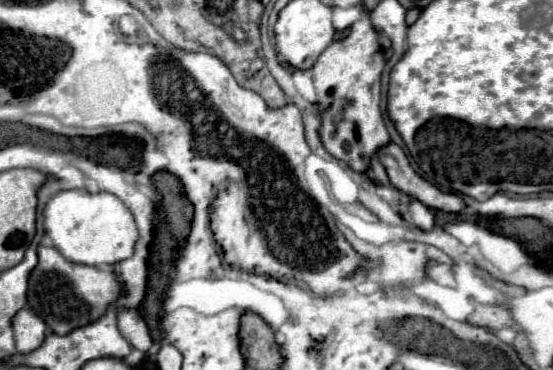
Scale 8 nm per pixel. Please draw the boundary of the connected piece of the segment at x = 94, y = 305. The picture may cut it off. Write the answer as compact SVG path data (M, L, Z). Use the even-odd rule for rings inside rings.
M39 245L37 253L39 253L39 263L31 271L27 299L31 309L57 335L69 335L69 331L75 331L77 327L95 323L97 319L101 319L101 315L105 315L107 307L115 303L123 293L121 281L117 279L113 269L105 271L97 267L69 263L57 249L45 245Z

